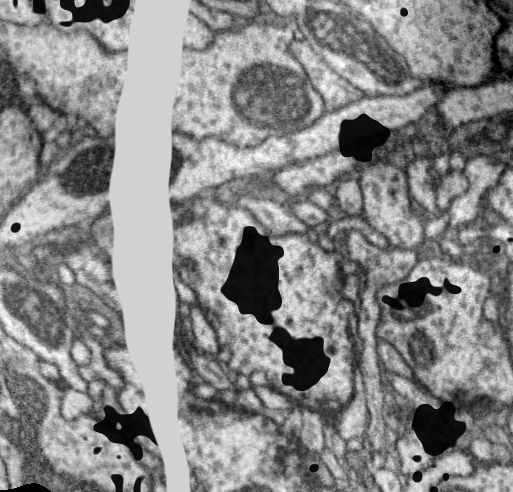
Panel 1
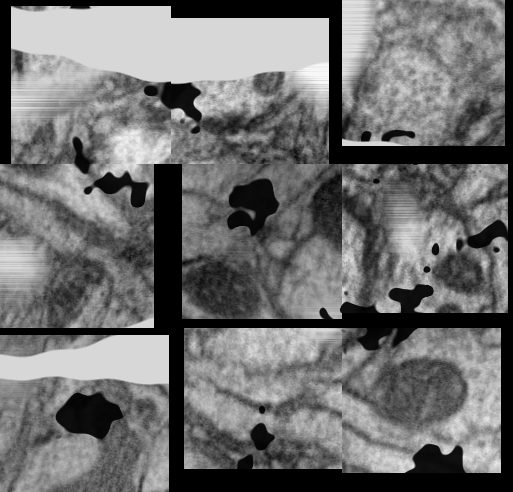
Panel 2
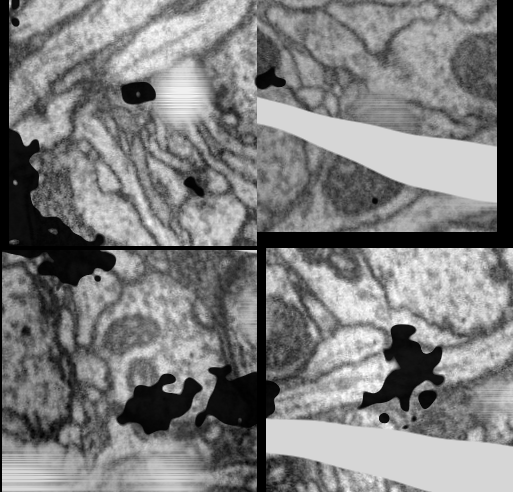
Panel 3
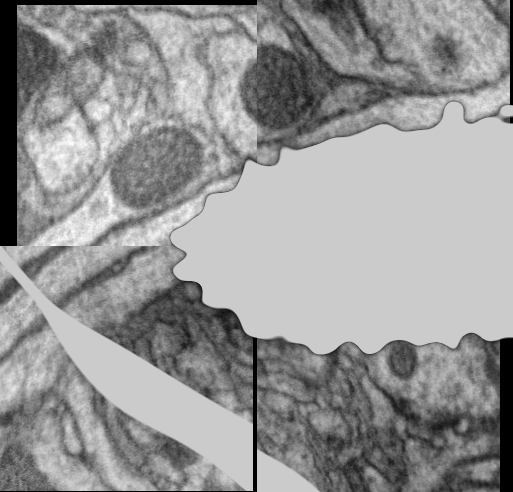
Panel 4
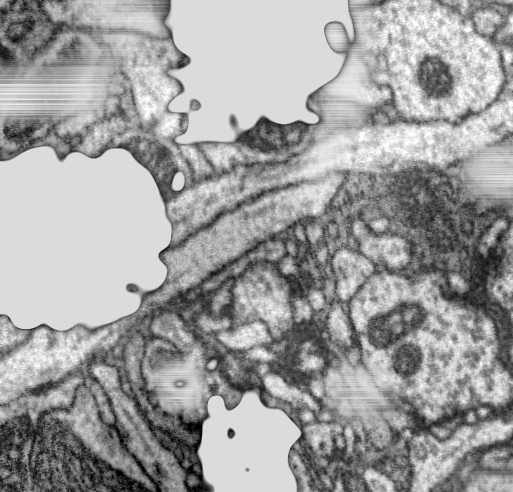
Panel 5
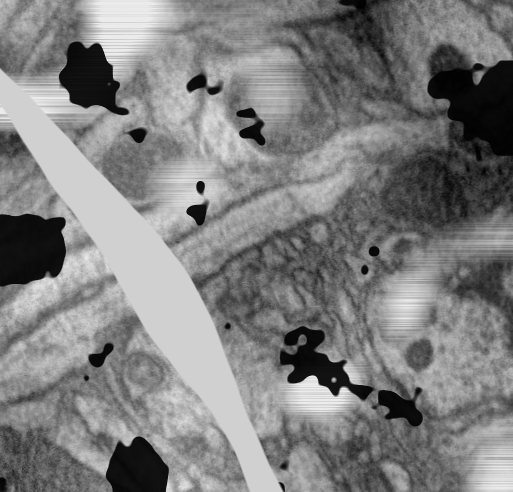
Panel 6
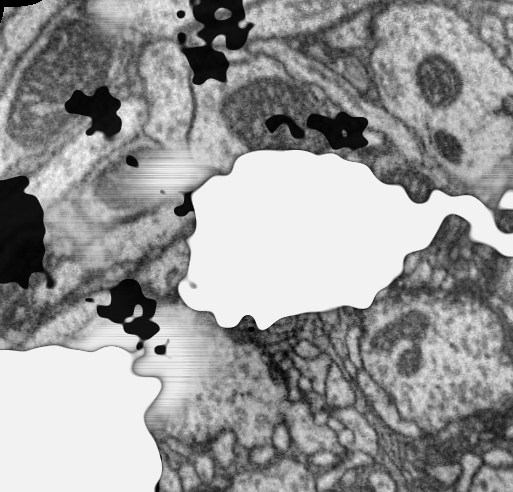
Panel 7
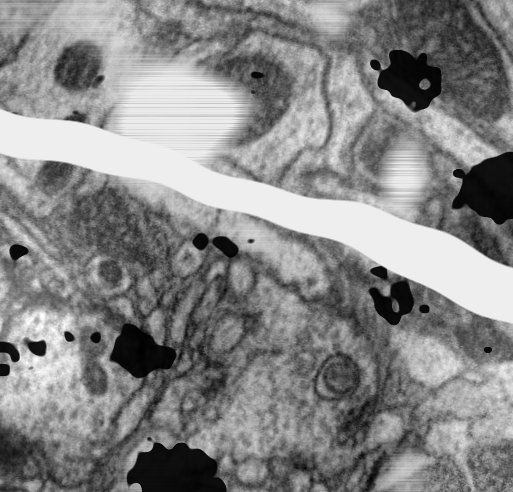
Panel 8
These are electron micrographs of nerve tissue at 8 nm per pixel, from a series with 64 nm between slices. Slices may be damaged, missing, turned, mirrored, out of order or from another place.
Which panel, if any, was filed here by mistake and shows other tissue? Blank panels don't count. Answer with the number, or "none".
none

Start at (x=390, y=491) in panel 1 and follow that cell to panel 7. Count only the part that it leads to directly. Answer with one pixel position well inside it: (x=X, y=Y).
(x=383, y=485)

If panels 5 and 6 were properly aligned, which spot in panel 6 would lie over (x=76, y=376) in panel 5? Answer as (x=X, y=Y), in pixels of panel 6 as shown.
(x=57, y=389)

